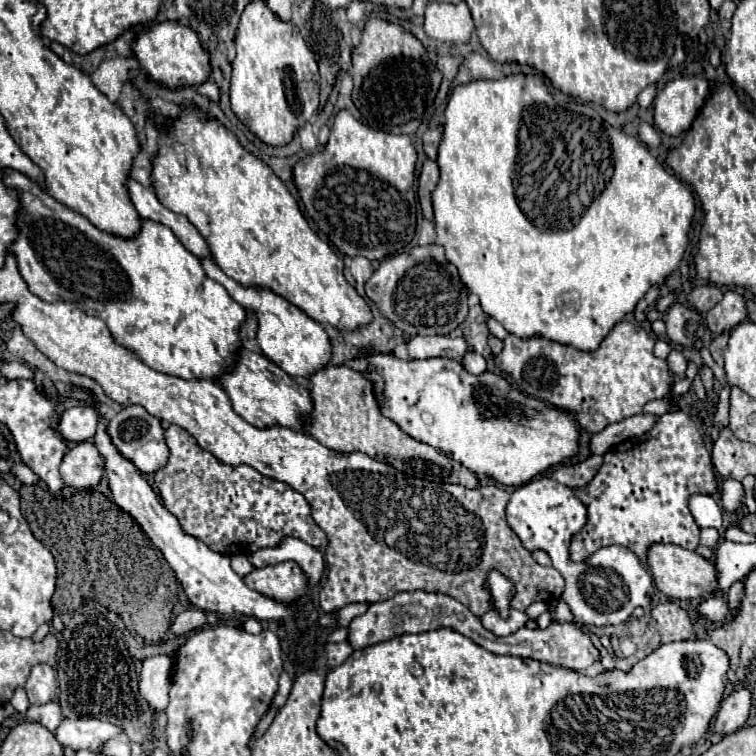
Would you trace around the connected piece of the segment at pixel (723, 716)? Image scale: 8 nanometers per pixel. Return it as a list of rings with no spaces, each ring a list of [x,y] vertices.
[[[743,685],[737,691],[733,691],[727,699],[723,699],[721,709],[715,717],[715,733],[727,735],[741,729],[749,717],[749,711],[751,711],[751,689]]]

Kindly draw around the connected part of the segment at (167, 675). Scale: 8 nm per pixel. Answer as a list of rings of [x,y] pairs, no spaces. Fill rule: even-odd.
[[[155,655],[143,661],[139,691],[141,697],[157,713],[167,707],[169,681],[171,681],[171,659],[167,655]]]

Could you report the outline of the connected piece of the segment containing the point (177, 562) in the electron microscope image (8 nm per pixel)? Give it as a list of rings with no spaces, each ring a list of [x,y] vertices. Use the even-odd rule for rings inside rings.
[[[69,387],[63,395],[61,395],[61,406],[63,409],[69,409],[74,406],[93,407],[99,415],[99,427],[97,433],[93,437],[95,447],[99,449],[101,457],[105,459],[105,477],[109,481],[109,489],[113,495],[113,503],[117,503],[123,511],[127,511],[131,517],[135,517],[135,521],[143,527],[143,531],[151,537],[151,541],[163,551],[167,563],[171,565],[171,569],[175,571],[179,583],[183,585],[189,601],[199,607],[201,611],[213,611],[219,615],[247,615],[247,617],[255,617],[255,619],[291,619],[295,613],[295,607],[291,605],[283,605],[277,603],[269,597],[263,597],[261,593],[245,587],[245,581],[231,569],[231,561],[227,555],[215,553],[211,551],[207,545],[203,545],[203,541],[199,541],[197,537],[191,537],[187,533],[183,533],[183,527],[179,525],[177,517],[173,513],[167,511],[167,507],[163,505],[163,501],[157,497],[157,491],[149,485],[149,481],[143,477],[143,473],[139,469],[135,469],[135,465],[131,461],[127,461],[127,457],[123,457],[123,453],[119,453],[119,449],[115,449],[115,445],[111,445],[111,437],[107,433],[107,425],[105,425],[105,417],[99,411],[97,401],[91,399],[75,399],[73,393],[75,391],[87,391],[81,387]]]

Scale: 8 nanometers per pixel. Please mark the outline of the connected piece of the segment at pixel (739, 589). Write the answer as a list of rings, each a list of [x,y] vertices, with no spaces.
[[[743,581],[733,583],[733,585],[731,585],[731,589],[729,589],[729,599],[727,599],[729,609],[731,609],[733,613],[739,609],[739,605],[741,605],[743,597],[745,597],[745,591],[743,591]]]

